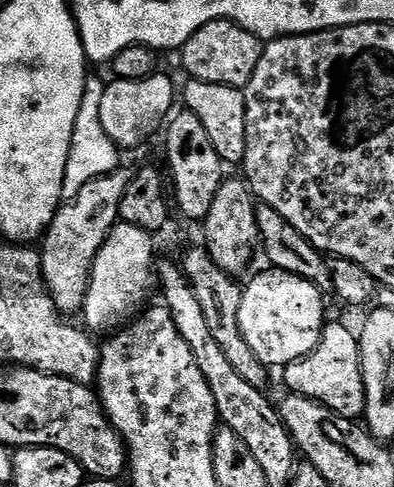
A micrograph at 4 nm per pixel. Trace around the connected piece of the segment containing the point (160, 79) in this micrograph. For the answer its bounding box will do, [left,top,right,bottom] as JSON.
[99,72,174,151]

